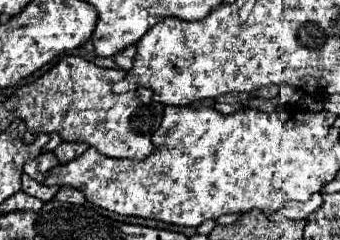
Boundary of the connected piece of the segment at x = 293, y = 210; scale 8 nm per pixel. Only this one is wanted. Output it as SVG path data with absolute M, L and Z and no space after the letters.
M314 193L314 197L310 197L310 201L302 203L302 201L286 201L286 205L282 207L282 215L286 219L306 219L310 213L318 211L322 205L322 195Z

